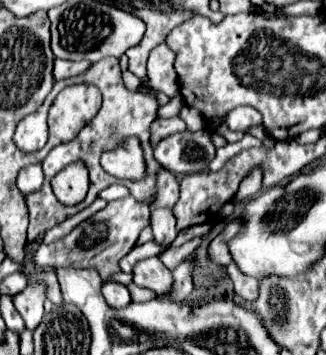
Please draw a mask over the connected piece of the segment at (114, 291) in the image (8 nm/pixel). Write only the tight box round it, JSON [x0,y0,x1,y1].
[102,281,132,309]

